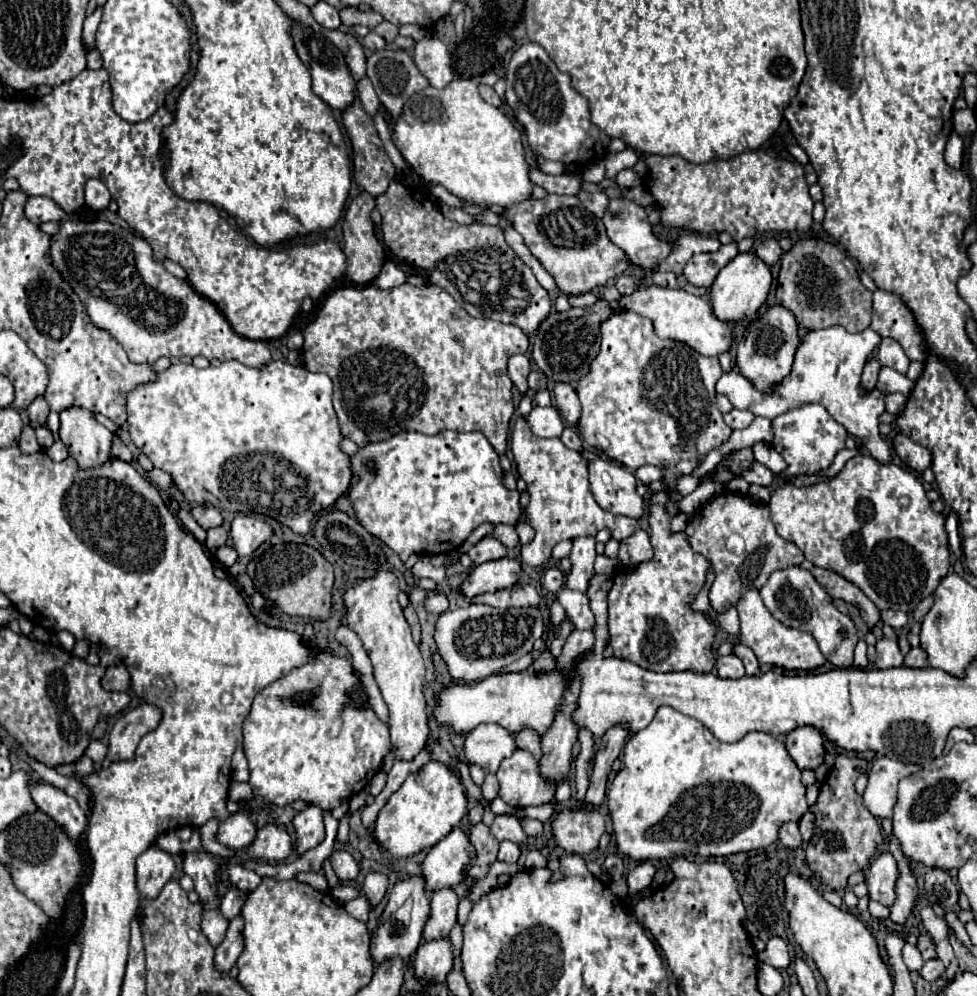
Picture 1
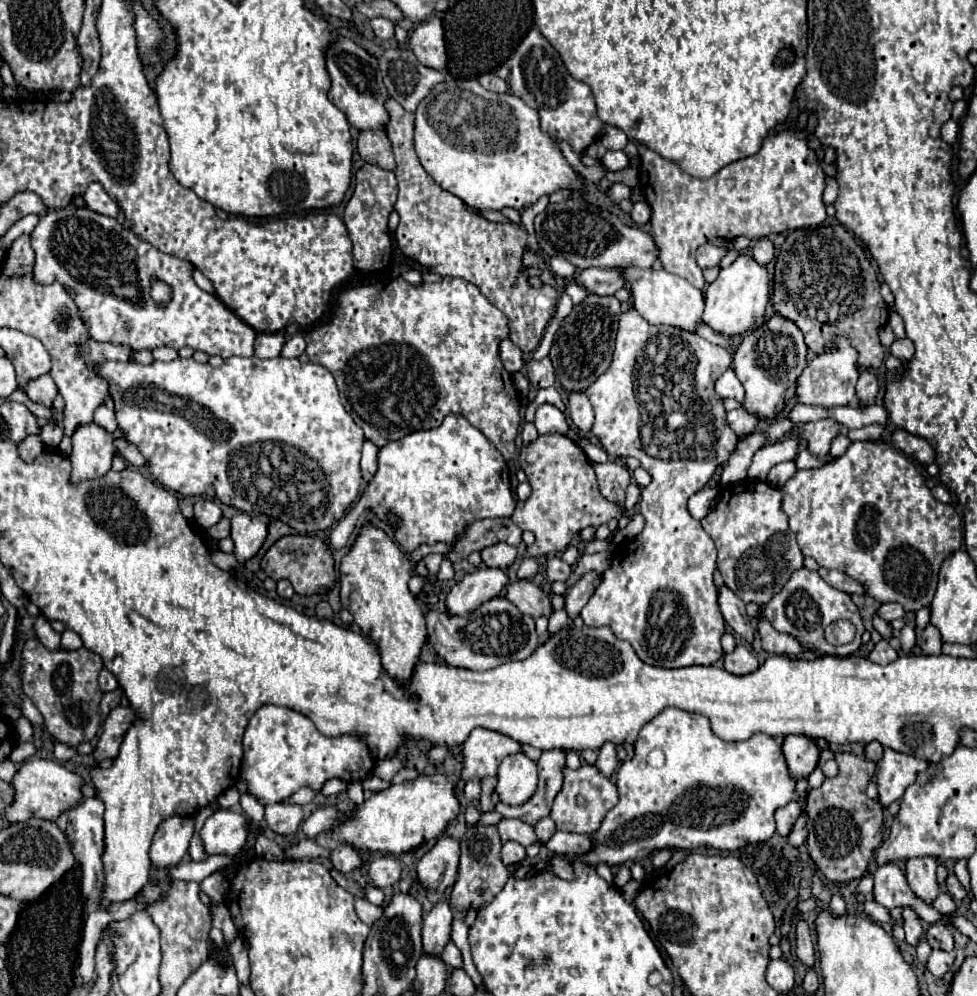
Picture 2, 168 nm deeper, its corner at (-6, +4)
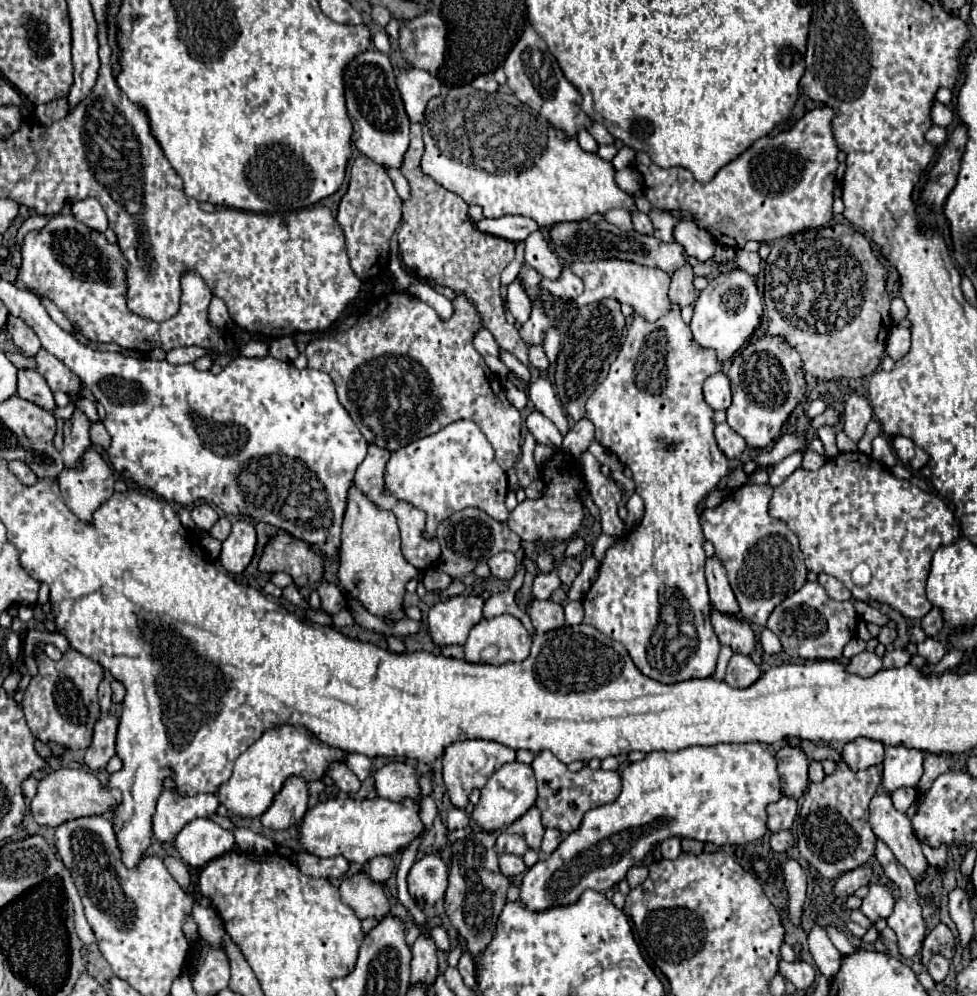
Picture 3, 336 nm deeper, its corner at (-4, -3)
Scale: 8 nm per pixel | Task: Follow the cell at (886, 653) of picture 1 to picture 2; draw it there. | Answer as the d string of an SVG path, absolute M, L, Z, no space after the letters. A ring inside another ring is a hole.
M880 640L880 642L874 646L874 650L868 654L868 660L876 662L876 664L890 664L890 662L896 660L896 658L898 658L896 650L894 650L886 640Z

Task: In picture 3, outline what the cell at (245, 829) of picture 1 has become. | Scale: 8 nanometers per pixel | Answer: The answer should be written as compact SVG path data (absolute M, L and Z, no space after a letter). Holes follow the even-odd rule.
M194 819L176 837L174 847L190 867L206 867L206 863L234 849L234 833L222 829L212 819Z

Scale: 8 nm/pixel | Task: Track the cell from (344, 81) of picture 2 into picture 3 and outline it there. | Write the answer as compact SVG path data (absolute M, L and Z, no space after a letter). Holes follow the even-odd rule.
M368 49L356 55L344 69L344 89L346 109L354 123L354 145L360 149L362 155L374 159L380 165L400 167L402 157L408 149L410 121L394 83L394 69L390 65L390 59L376 49Z

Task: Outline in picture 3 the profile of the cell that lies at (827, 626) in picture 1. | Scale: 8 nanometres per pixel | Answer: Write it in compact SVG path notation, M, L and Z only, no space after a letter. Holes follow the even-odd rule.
M806 581L802 589L786 597L768 617L766 625L782 641L782 647L792 657L804 659L842 659L846 643L856 635L858 615L854 601L834 601L826 595L818 581Z

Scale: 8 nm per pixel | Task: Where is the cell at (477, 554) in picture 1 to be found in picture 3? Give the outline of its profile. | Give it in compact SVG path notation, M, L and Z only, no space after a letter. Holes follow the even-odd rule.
M500 551L498 555L488 559L488 567L494 577L498 579L512 579L516 573L516 557L510 551Z

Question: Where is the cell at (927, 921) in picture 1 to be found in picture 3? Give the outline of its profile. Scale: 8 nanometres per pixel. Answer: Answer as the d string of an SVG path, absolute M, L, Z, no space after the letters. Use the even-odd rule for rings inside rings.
M880 791L870 801L870 827L878 839L882 839L894 857L910 871L914 881L922 881L926 877L928 861L922 853L922 847L912 835L910 819L906 813L894 809L890 795Z

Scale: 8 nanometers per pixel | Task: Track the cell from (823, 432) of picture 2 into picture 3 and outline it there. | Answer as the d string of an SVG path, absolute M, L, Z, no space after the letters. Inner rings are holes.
M804 451L802 467L810 469L810 471L816 471L816 469L820 469L824 465L824 461L826 461L826 457L820 455L820 453L816 453L816 451Z

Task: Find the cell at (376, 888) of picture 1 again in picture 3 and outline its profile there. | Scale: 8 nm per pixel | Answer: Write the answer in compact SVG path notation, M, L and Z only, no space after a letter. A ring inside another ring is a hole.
M386 855L374 857L374 859L368 863L368 875L370 875L370 879L376 881L376 883L386 883L386 881L392 877L394 869L396 869L396 867L394 867L392 859L386 857Z

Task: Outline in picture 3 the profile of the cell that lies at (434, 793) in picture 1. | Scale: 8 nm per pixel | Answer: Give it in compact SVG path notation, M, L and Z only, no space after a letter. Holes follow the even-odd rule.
M406 797L402 803L390 799L328 799L308 809L300 825L300 841L308 853L318 857L344 855L350 863L368 863L378 855L394 855L404 851L416 837L424 833L420 819L420 803Z

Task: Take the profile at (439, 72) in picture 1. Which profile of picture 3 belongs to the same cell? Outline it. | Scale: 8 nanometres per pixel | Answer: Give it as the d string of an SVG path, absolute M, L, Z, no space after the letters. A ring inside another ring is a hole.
M422 13L412 21L402 21L400 51L404 59L428 73L436 73L444 61L446 25L434 13Z

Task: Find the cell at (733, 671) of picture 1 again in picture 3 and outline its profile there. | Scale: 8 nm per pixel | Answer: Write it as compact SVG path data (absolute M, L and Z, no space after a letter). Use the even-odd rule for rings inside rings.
M734 653L728 663L724 681L730 687L750 687L758 677L760 677L760 669L756 667L756 663L748 655Z

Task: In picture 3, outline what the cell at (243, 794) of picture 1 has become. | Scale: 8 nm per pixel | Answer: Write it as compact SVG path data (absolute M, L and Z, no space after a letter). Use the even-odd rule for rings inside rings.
M292 777L274 797L272 807L262 815L262 825L268 829L290 829L302 823L308 811L308 785L304 779Z

